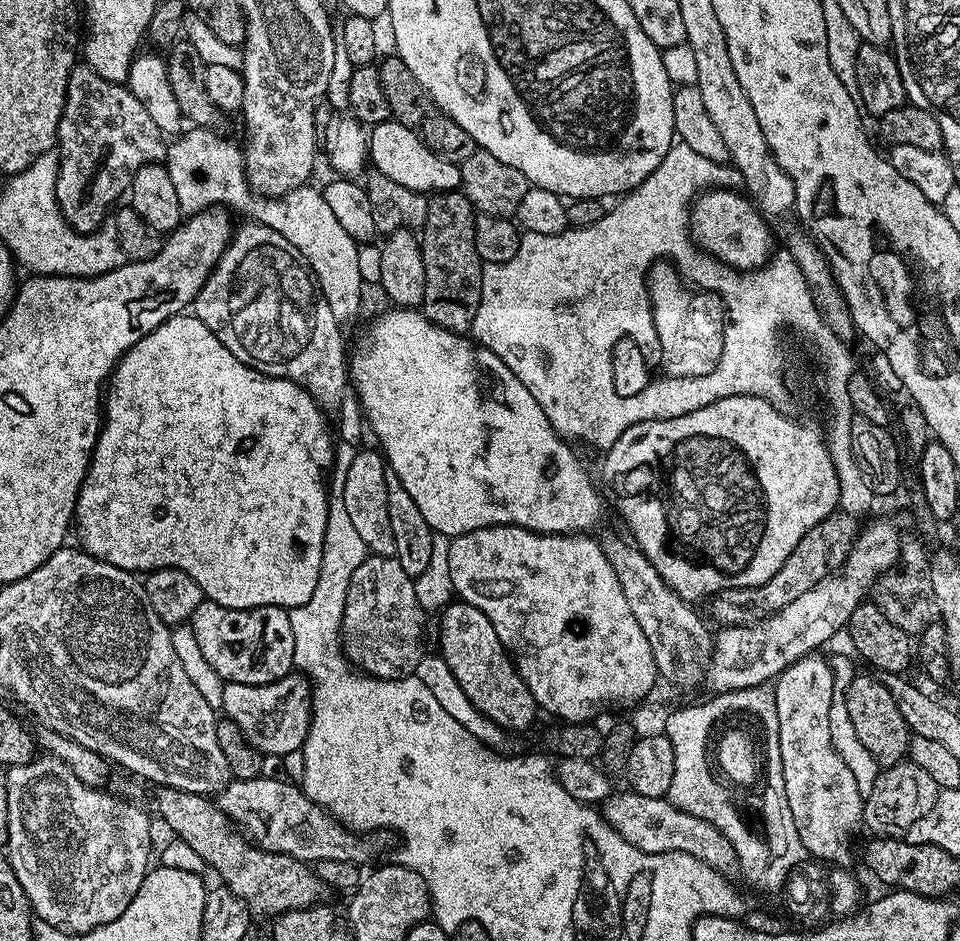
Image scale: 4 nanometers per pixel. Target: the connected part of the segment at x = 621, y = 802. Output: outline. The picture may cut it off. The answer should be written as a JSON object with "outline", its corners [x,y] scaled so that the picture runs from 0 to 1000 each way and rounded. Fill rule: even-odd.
{"outline":[[[651,840],[644,846],[634,845],[628,851],[627,866],[636,876],[639,881],[653,888],[657,897],[668,901],[673,905],[692,905],[692,897],[696,897],[696,905],[704,905],[704,897],[713,897],[717,901],[714,910],[720,905],[725,905],[723,912],[729,913],[730,910],[738,910],[742,914],[739,923],[743,923],[746,918],[754,918],[754,910],[758,910],[759,897],[754,897],[754,887],[746,881],[742,884],[745,877],[733,880],[732,871],[728,867],[721,871],[723,864],[716,862],[715,866],[708,867],[711,860],[707,859],[700,863],[700,854],[695,848],[673,848],[669,844]]]}

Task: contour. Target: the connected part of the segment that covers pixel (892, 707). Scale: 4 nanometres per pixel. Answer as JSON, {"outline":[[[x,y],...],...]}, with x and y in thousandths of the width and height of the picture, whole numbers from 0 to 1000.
{"outline":[[[892,718],[878,736],[883,766],[898,793],[914,809],[918,817],[939,811],[948,799],[948,775],[931,746],[930,736],[923,733],[921,723],[908,718]]]}

